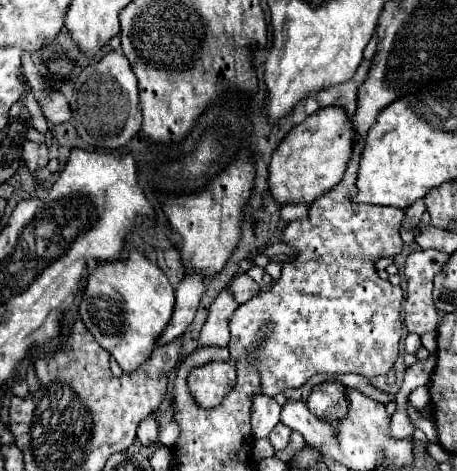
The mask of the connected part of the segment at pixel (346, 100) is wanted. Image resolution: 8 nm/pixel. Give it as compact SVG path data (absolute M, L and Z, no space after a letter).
M363 60L351 80L319 90L317 92L319 104L323 108L325 106L345 106L349 118L353 118L351 114L355 114L355 110L357 110L357 90L363 84L363 80L367 80L367 72L369 72L369 60Z

